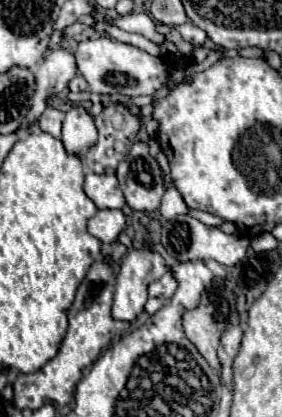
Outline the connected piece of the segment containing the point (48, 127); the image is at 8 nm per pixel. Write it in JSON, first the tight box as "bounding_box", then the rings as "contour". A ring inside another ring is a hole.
{"bounding_box":[39,105,65,137],"contour":[[[49,105],[49,107],[43,111],[41,119],[39,119],[41,131],[51,133],[53,137],[61,137],[61,123],[63,123],[63,117],[65,117],[63,111],[59,111],[59,109],[55,109],[55,107]]]}

